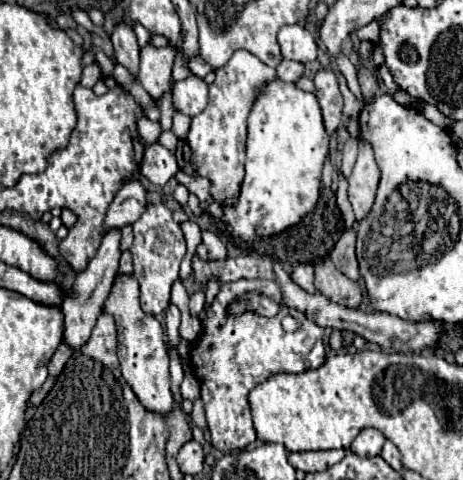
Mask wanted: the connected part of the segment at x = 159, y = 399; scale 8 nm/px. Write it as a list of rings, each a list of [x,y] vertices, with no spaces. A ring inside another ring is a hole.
[[[116,274],[108,302],[104,302],[104,310],[114,316],[116,330],[118,330],[118,358],[120,368],[138,396],[138,400],[152,412],[166,416],[174,408],[174,398],[170,392],[170,372],[168,372],[168,348],[164,344],[164,332],[156,316],[146,314],[140,306],[140,290],[138,282],[132,274]]]

